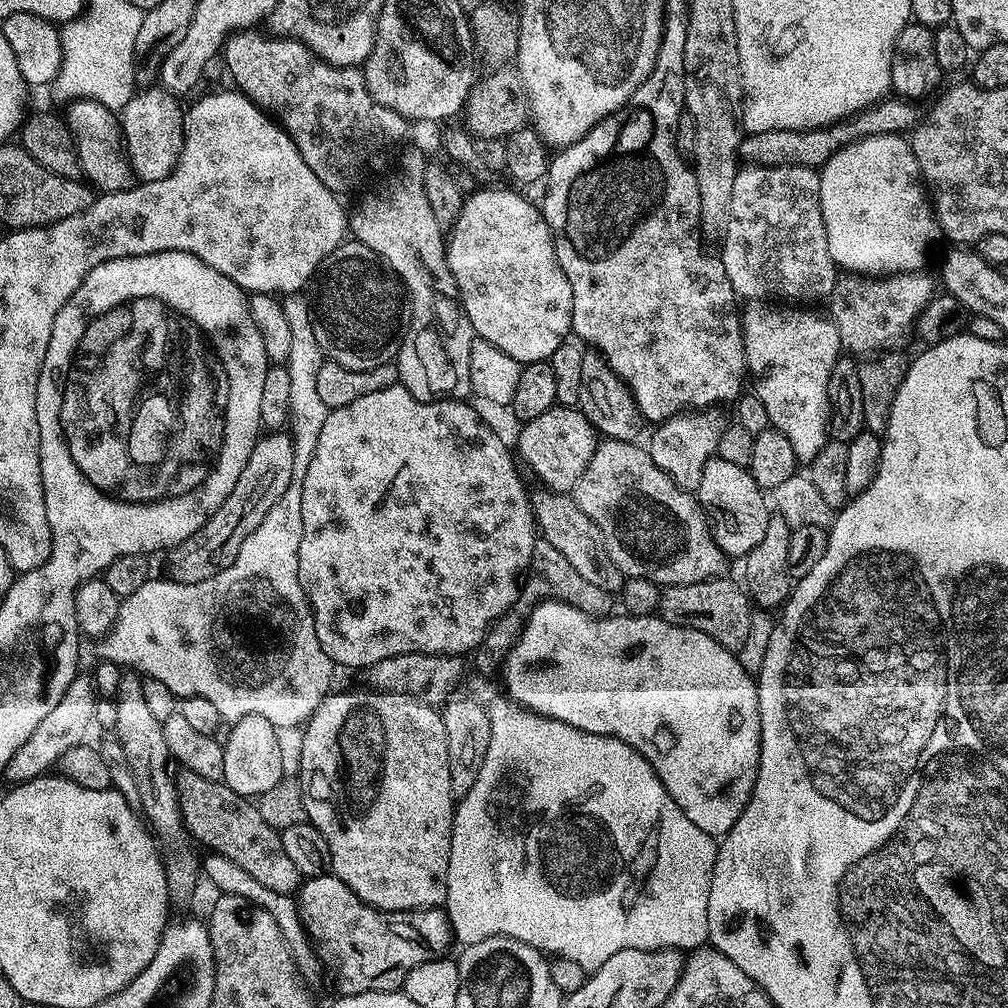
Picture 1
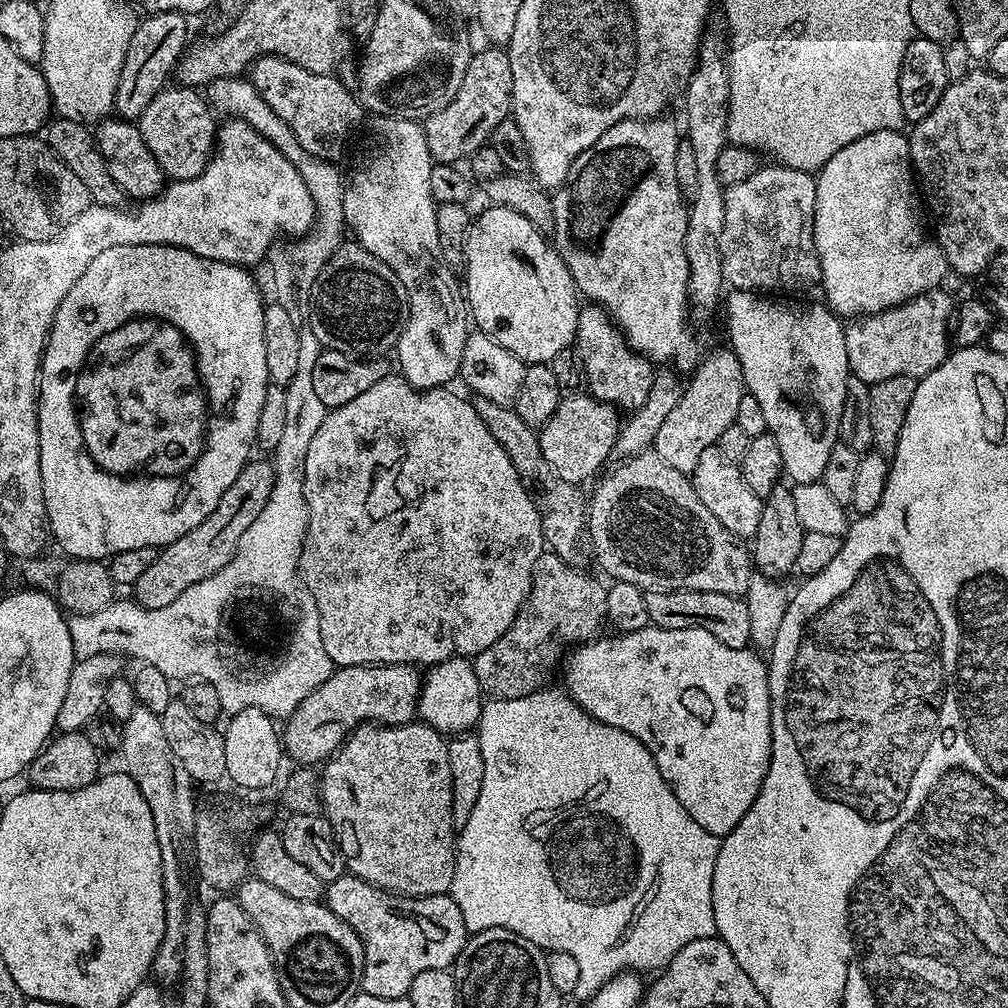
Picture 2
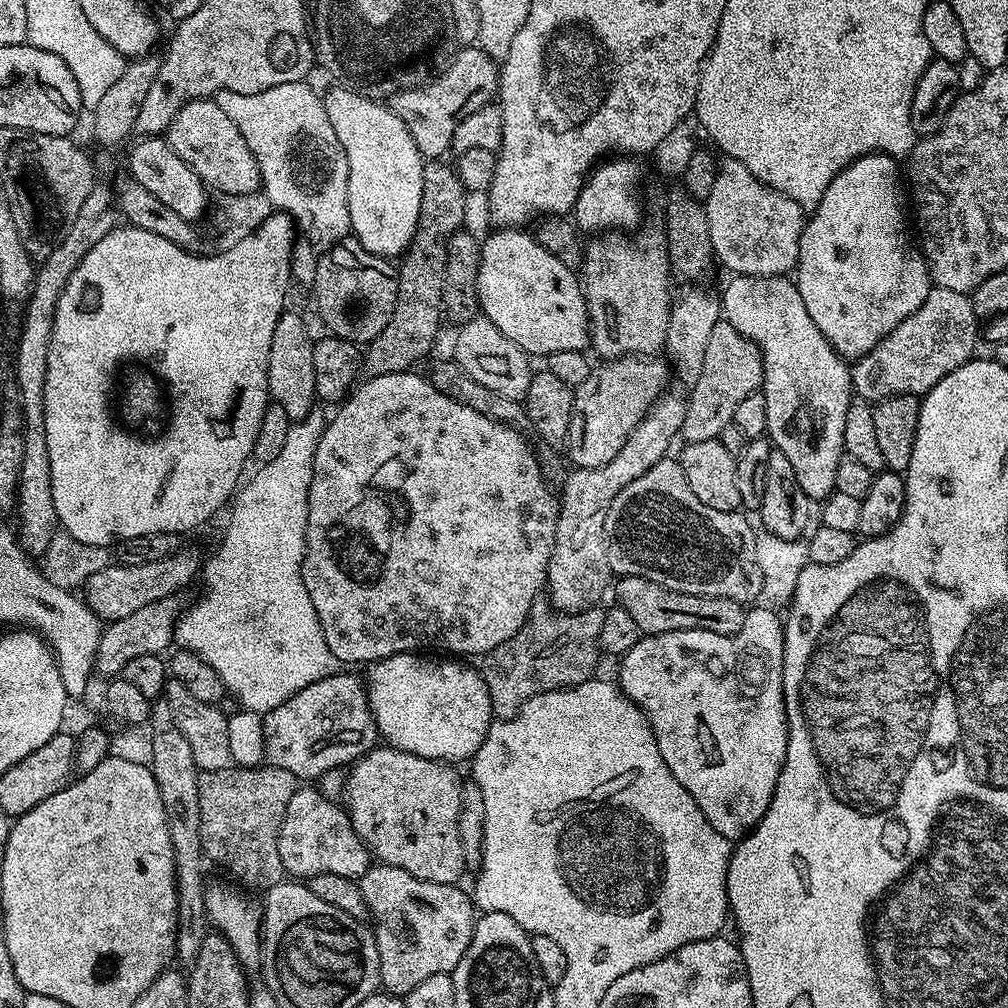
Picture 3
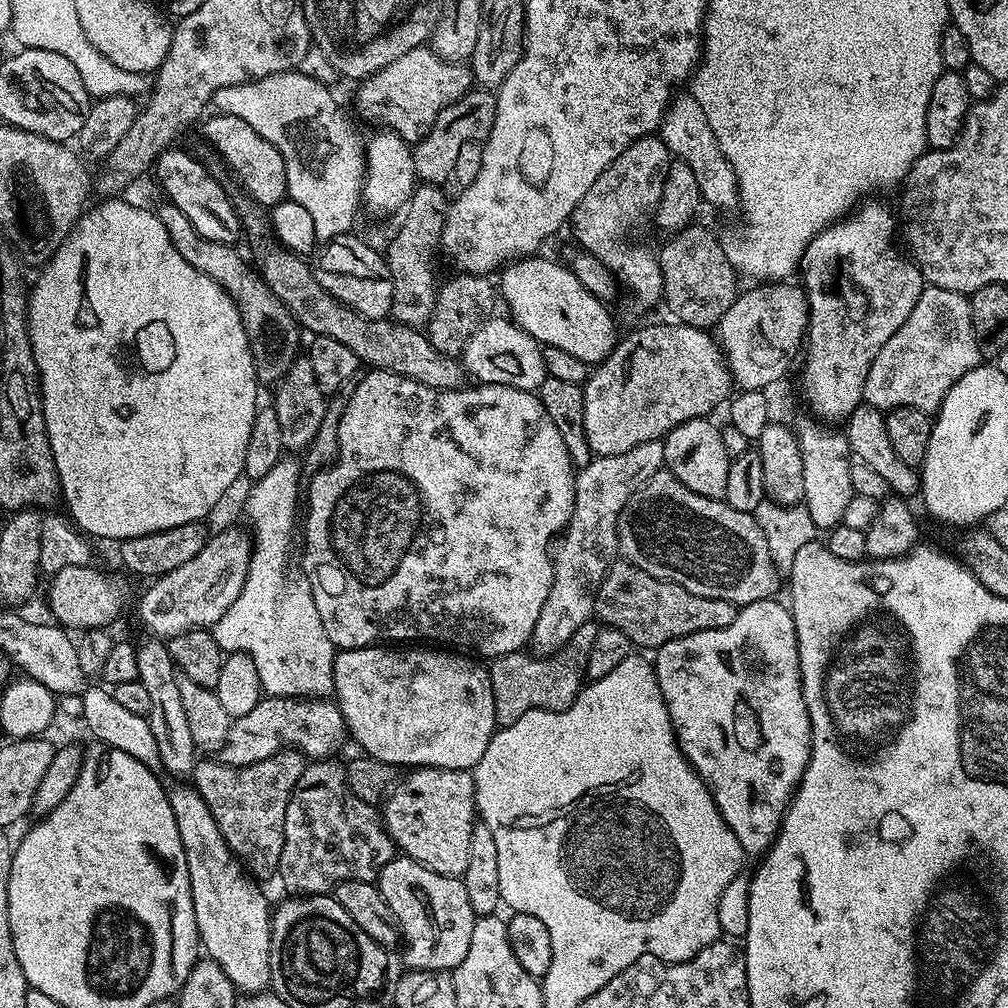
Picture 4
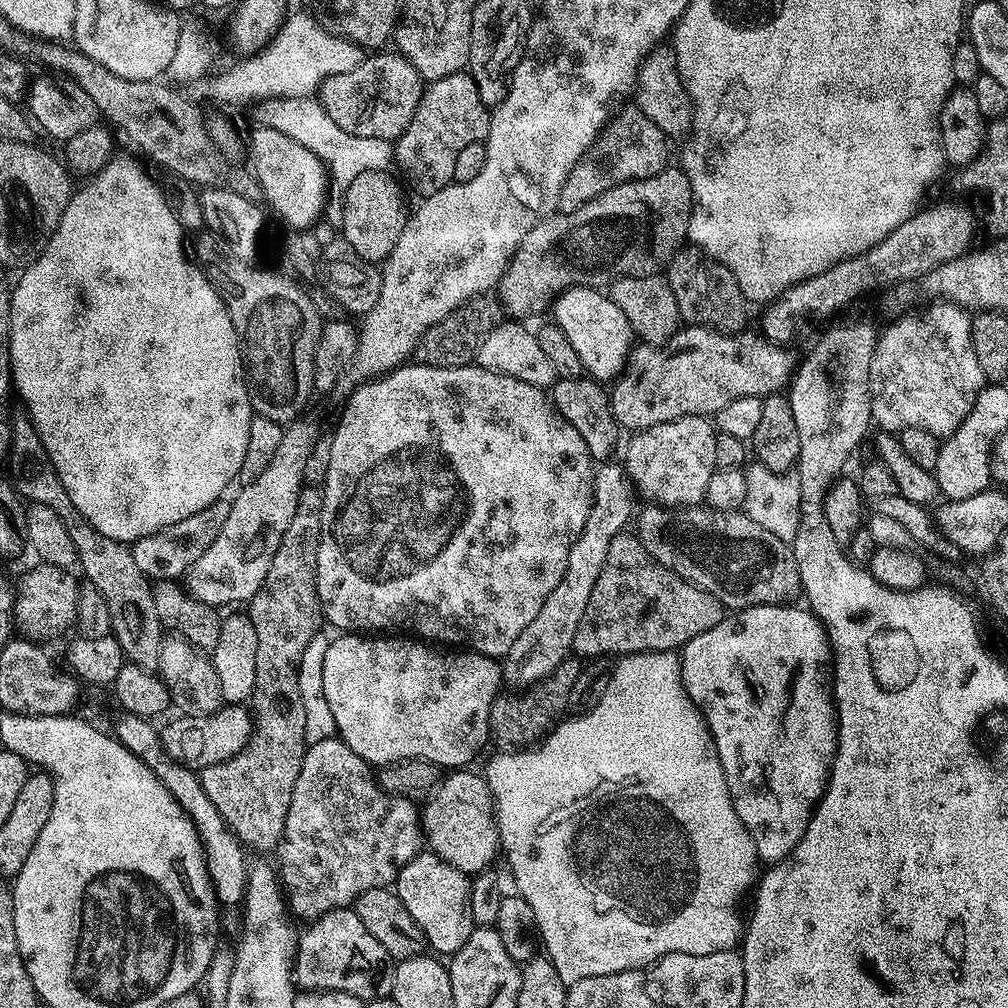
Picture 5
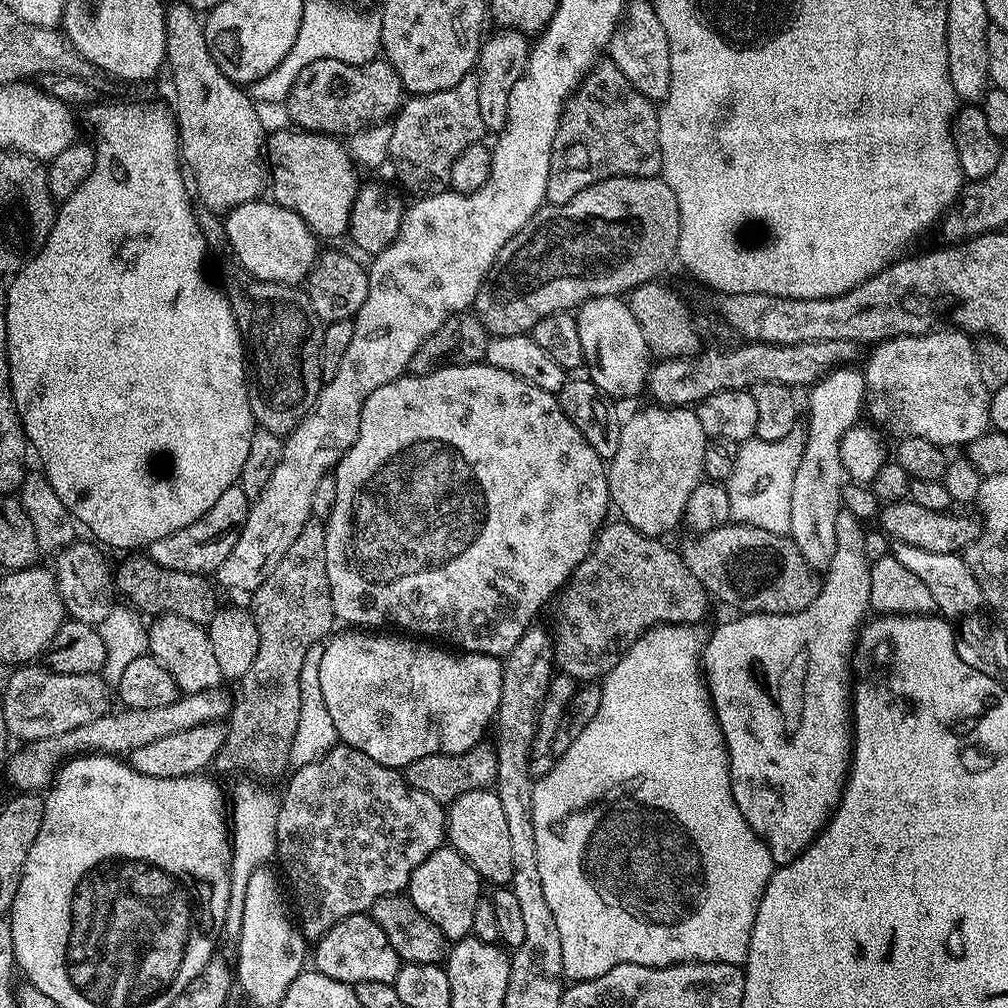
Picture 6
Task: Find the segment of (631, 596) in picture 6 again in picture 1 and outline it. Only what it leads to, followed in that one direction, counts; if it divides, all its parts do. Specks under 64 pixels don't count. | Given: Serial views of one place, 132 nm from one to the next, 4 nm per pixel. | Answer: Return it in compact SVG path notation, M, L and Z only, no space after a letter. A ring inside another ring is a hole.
M716 576L713 580L665 587L660 594L659 615L672 624L698 630L714 638L714 642L718 642L726 650L739 653L742 642L746 642L746 634L750 634L754 608L747 591L737 581L736 585L728 579Z

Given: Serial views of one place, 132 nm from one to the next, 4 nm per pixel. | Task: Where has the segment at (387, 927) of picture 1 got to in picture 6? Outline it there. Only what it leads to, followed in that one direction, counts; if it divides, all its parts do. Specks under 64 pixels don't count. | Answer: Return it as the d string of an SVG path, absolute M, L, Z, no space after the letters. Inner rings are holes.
M441 846L426 858L426 862L422 862L422 866L412 871L406 895L418 910L422 910L422 914L426 914L426 918L430 918L430 922L434 922L434 926L438 926L438 930L442 930L445 941L455 942L471 933L474 906L482 898L480 887L482 881L474 866L470 866L470 862L450 846Z

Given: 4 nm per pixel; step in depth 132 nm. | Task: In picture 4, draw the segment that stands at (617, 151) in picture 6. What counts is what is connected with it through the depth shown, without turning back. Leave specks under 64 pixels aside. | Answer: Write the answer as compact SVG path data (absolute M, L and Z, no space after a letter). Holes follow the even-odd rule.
M653 134L638 138L602 174L598 182L586 190L586 198L578 202L572 211L570 229L576 237L575 243L590 253L602 266L611 270L619 287L624 288L636 299L640 308L652 308L661 303L664 295L660 257L644 244L628 244L628 235L655 213L658 202L668 181L668 168L673 155L668 151L659 135Z

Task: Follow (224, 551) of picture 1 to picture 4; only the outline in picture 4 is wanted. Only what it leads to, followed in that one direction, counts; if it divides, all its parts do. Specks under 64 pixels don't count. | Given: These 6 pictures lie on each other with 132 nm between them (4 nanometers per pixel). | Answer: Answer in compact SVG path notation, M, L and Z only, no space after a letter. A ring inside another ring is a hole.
M66 566L66 570L51 573L48 584L48 608L52 611L51 619L65 630L72 628L107 629L120 616L124 608L124 588L112 576L103 576L96 566Z

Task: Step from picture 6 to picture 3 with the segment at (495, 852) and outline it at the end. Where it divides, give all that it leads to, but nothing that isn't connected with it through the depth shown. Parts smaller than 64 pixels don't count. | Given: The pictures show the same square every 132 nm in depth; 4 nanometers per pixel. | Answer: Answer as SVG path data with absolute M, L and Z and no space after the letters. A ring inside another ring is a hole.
M377 746L365 756L360 757L351 765L348 772L348 786L346 789L346 811L357 834L362 842L370 849L371 855L381 864L389 864L398 870L406 870L406 874L414 874L414 878L422 878L426 882L438 882L439 884L456 884L459 876L466 872L464 859L462 858L462 842L458 838L458 810L460 809L460 785L462 776L455 772L451 763L442 760L431 760L415 756L409 752L403 752L397 748Z

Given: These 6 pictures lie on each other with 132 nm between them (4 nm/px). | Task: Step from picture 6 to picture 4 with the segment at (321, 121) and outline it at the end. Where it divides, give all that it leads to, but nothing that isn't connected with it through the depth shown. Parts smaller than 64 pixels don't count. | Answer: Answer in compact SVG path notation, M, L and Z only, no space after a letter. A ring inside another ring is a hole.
M421 46L402 54L402 58L394 58L390 66L359 81L356 108L362 119L373 120L376 126L395 132L409 146L415 146L434 126L438 114L458 102L473 84L474 77L463 63L444 60L431 47Z

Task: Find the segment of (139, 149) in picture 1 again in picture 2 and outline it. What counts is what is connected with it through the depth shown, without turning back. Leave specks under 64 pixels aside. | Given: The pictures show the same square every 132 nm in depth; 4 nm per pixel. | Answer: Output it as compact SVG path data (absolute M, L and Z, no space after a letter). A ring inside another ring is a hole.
M166 86L146 106L139 118L140 137L146 142L150 154L164 171L165 177L177 180L192 180L204 172L216 147L218 120L209 101L197 89L187 86Z

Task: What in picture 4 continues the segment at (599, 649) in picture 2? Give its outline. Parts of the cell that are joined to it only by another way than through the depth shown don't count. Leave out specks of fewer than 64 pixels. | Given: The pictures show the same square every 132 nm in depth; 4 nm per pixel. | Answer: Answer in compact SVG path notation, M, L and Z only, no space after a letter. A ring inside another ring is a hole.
M779 599L759 600L753 604L745 604L739 609L730 626L722 626L722 630L702 630L694 634L686 634L666 642L661 648L655 649L654 667L658 686L662 690L662 698L666 702L666 710L672 719L672 726L676 730L676 743L684 753L688 763L698 775L704 779L704 784L710 790L726 826L734 830L734 838L744 847L745 853L767 853L776 838L776 831L784 820L784 811L792 800L792 794L800 783L802 774L808 765L810 750L812 749L812 731L810 730L810 716L806 714L806 702L802 698L802 678L800 677L800 659L798 658L798 638L794 630L794 618L787 607L779 604Z

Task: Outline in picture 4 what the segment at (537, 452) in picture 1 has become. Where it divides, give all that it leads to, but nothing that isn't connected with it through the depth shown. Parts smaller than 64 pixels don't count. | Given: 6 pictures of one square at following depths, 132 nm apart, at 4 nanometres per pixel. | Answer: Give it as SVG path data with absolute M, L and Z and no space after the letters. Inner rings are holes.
M671 323L634 329L584 381L582 426L596 456L626 454L642 442L667 436L679 424L707 417L729 399L734 381L717 337L702 328Z

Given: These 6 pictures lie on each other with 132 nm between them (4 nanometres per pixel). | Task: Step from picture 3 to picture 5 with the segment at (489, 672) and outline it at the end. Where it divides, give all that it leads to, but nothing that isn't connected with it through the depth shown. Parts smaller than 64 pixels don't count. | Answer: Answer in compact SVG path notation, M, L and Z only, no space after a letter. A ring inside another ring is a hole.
M569 658L536 684L529 684L523 690L508 690L512 692L505 691L497 695L490 706L488 719L491 735L495 739L497 736L504 746L528 746L539 741L569 711L570 694L574 690L574 682L578 682L581 667L579 659Z

